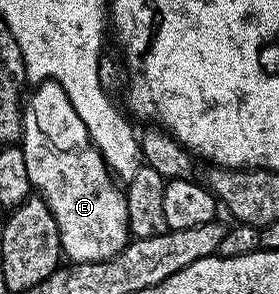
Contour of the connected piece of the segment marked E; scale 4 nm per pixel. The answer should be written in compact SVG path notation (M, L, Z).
M46 80L37 85L33 91L34 93L31 96L29 93L24 100L20 147L24 154L24 163L28 166L31 189L42 197L48 210L52 210L52 218L56 218L63 257L75 264L87 264L107 260L120 254L120 250L124 250L132 239L128 226L125 191L116 183L115 177L106 167L104 158L98 153L97 148L93 146L57 148L50 141L50 128L70 128L78 124L76 110L72 110L72 102L68 102L68 94L64 94L62 87L54 80Z

